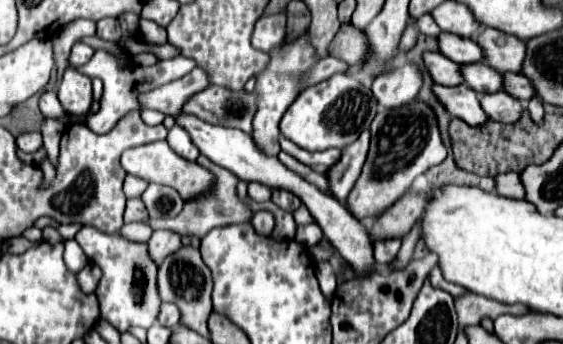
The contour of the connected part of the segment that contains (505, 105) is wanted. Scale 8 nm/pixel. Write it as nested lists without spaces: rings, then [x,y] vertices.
[[[501,91],[501,93],[483,93],[481,95],[481,107],[485,109],[489,119],[501,121],[501,123],[517,121],[521,117],[521,111],[523,111],[521,101],[513,99],[505,91]]]

